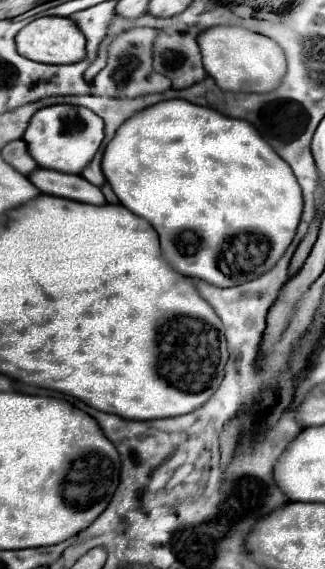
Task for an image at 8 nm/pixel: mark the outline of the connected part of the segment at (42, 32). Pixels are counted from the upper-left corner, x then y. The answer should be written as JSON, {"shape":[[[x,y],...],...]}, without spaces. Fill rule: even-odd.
{"shape":[[[45,16],[33,20],[17,34],[17,50],[21,56],[43,64],[75,64],[85,58],[85,36],[71,18]]]}

